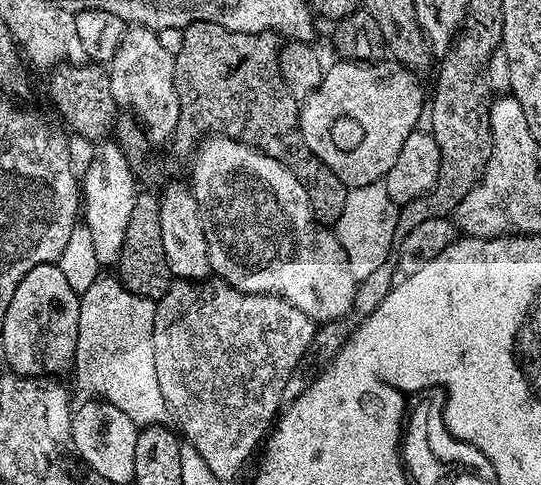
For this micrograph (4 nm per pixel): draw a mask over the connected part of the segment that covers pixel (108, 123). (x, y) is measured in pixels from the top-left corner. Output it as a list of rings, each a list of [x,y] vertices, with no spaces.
[[[63,64],[54,67],[49,78],[50,98],[59,116],[71,126],[75,135],[86,136],[95,144],[111,137],[116,125],[114,113],[119,113],[120,107],[110,91],[109,73],[101,65]]]

